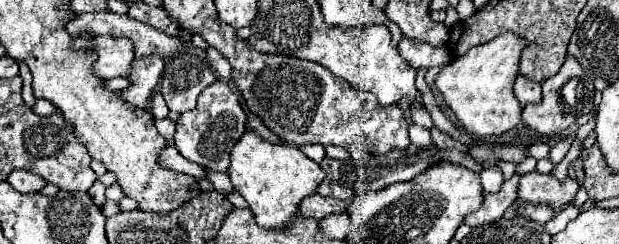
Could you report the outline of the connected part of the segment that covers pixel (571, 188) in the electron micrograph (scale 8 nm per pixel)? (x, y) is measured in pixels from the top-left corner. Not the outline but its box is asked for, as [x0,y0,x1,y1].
[504,171,578,219]

